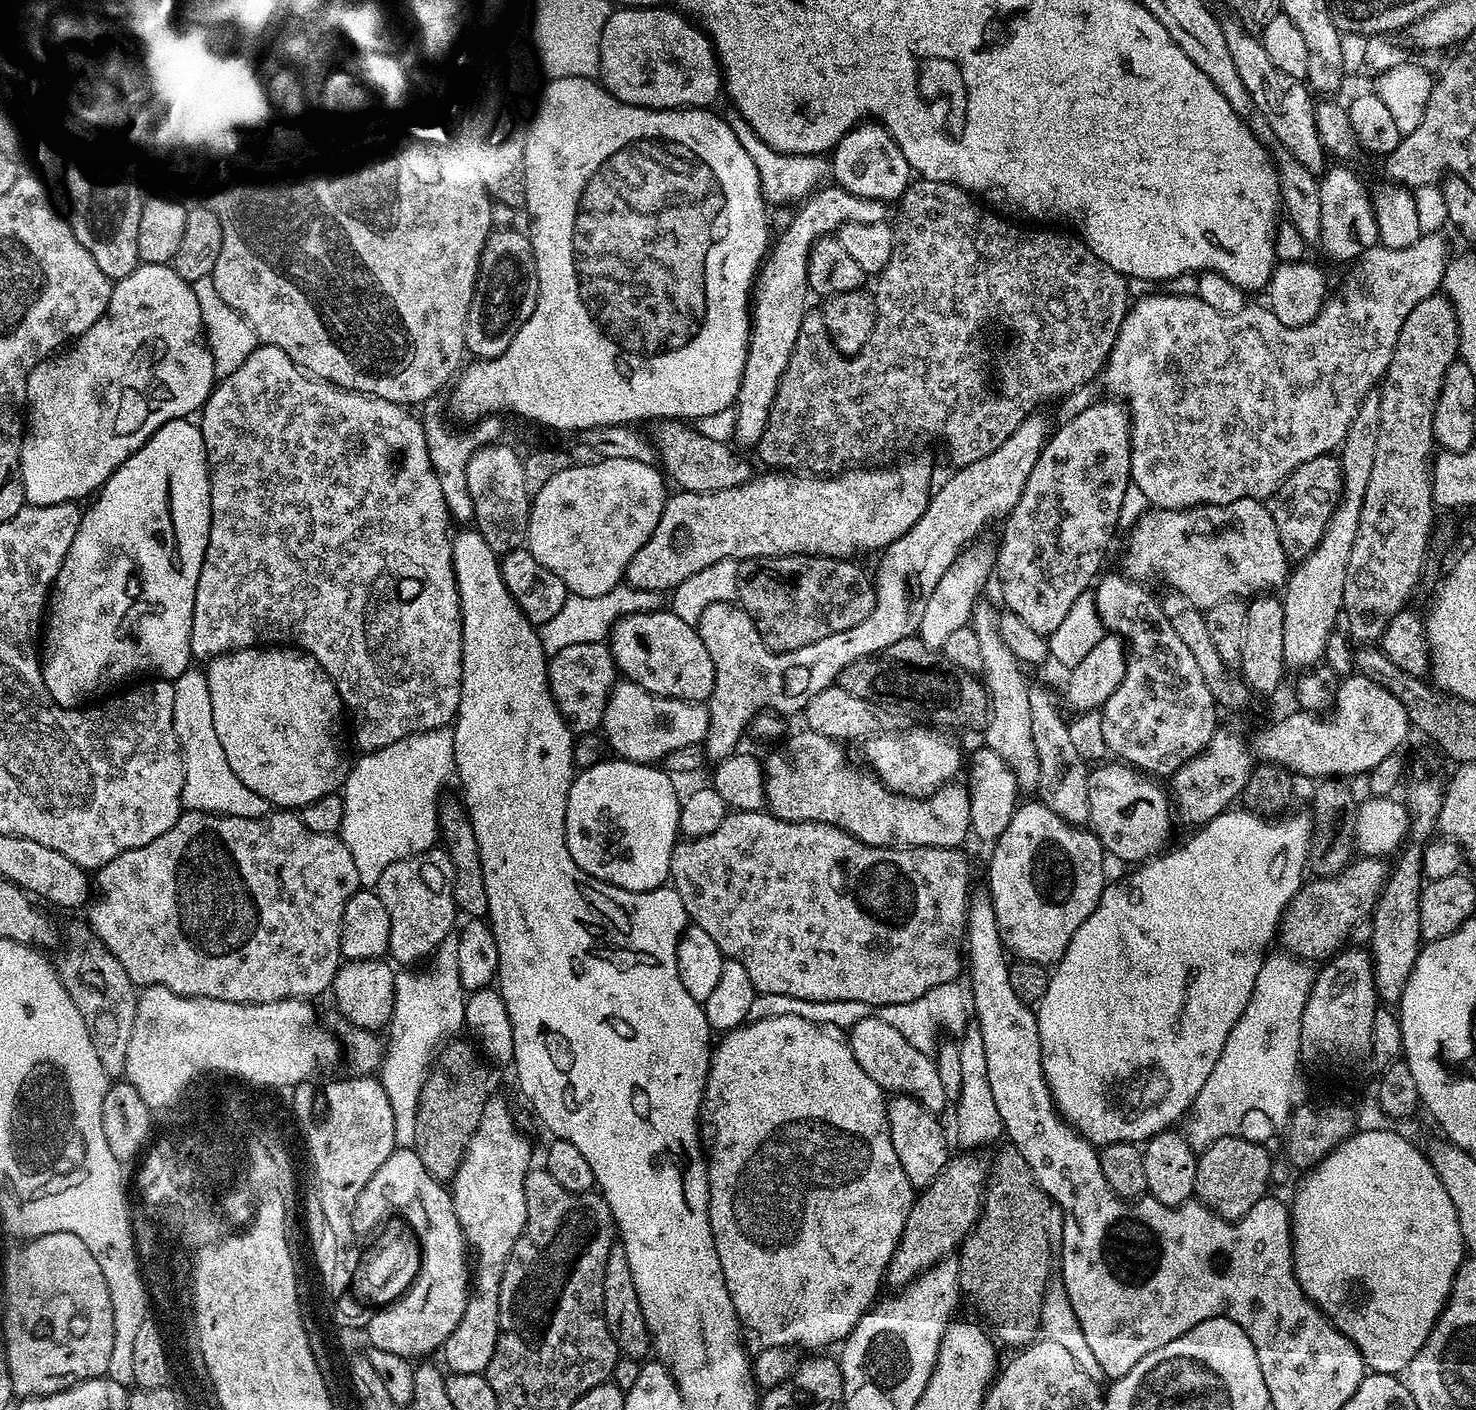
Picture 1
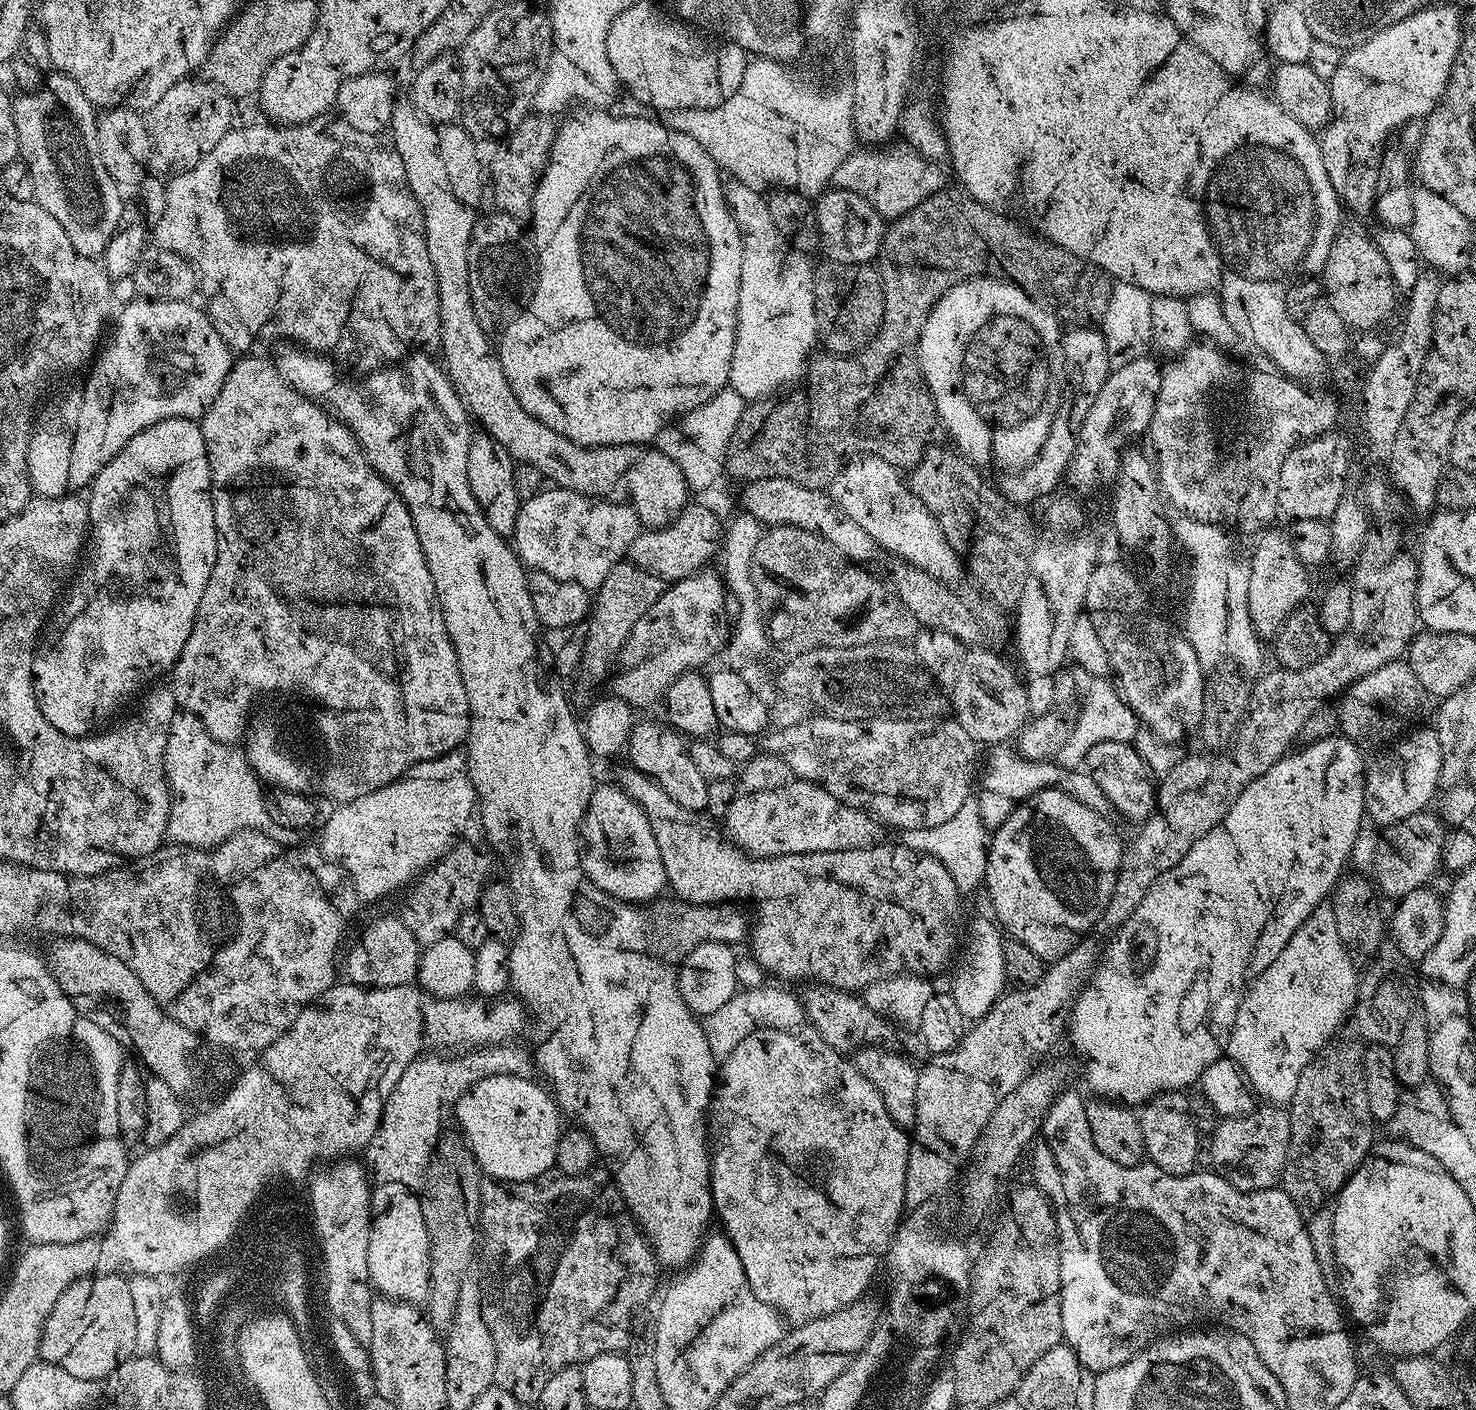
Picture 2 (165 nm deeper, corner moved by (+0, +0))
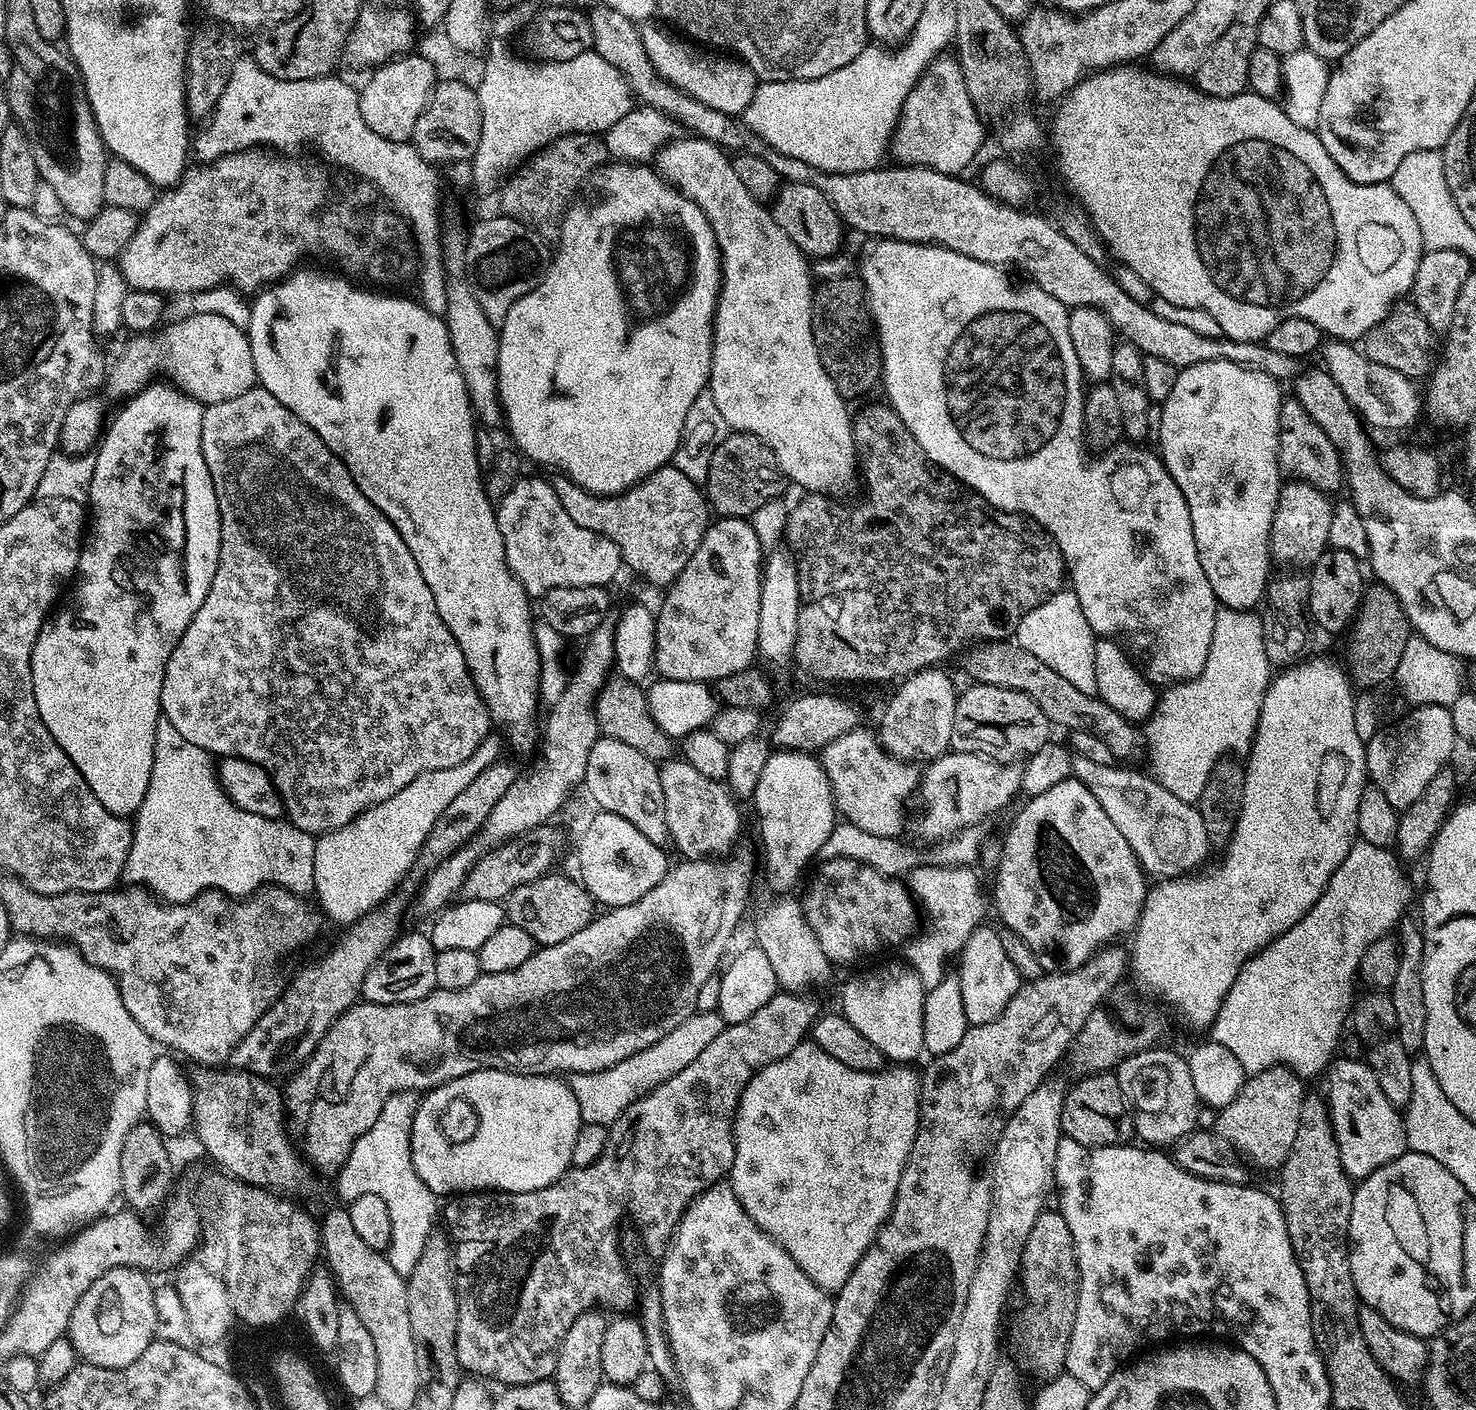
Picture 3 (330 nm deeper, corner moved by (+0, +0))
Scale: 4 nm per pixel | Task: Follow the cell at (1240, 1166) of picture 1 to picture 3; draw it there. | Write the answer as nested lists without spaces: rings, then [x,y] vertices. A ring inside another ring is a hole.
[[[1285,1064],[1251,1073],[1234,1099],[1216,1112],[1216,1135],[1225,1140],[1229,1148],[1239,1153],[1249,1165],[1279,1169],[1286,1162],[1290,1146],[1294,1146],[1294,1138],[1298,1134],[1306,1095],[1304,1084],[1301,1076]]]

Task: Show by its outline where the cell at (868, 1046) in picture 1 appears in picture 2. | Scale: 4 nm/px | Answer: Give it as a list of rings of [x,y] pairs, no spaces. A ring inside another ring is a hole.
[[[812,984],[803,993],[799,993],[799,1000],[804,1010],[804,1020],[809,1024],[811,1031],[817,1032],[836,1052],[845,1054],[855,1053],[858,1048],[880,1046],[888,1036],[888,1023],[879,1012],[870,1010],[864,1005],[859,995],[846,992],[842,988],[827,988],[824,984]]]

